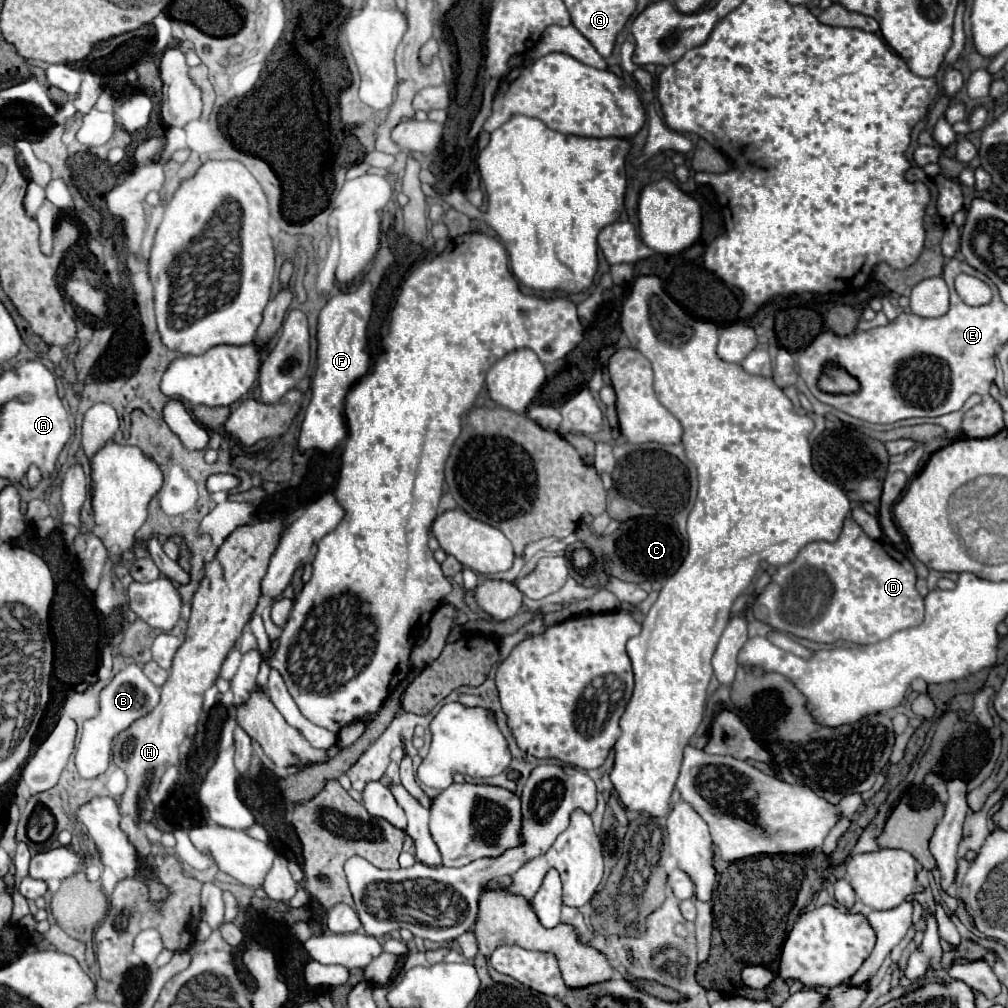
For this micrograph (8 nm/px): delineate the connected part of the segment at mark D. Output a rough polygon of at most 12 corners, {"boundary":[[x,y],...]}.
{"boundary":[[852,517],[752,605],[774,631],[878,643],[924,619],[914,565]]}

